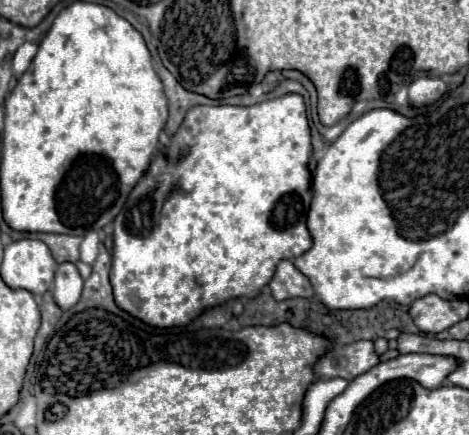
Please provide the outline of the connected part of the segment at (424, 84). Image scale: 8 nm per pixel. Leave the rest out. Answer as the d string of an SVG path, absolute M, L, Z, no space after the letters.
M418 77L408 87L408 101L412 107L426 107L436 103L446 93L446 83L438 77Z

